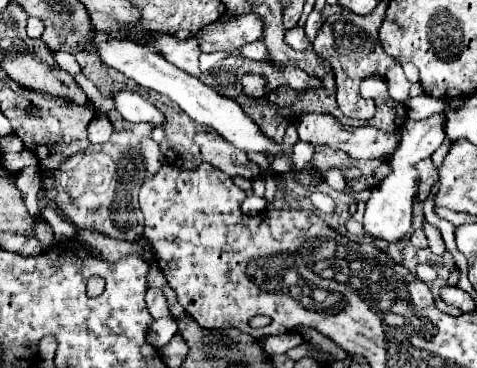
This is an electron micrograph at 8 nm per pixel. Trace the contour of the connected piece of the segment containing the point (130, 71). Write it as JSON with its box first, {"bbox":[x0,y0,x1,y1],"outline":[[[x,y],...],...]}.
{"bbox":[93,34,297,158],"outline":[[[93,34],[93,44],[97,46],[97,52],[101,56],[101,62],[123,72],[127,78],[135,80],[139,86],[149,88],[153,92],[159,92],[163,96],[167,96],[169,100],[173,100],[183,112],[187,112],[189,118],[193,118],[199,124],[209,126],[211,130],[215,130],[217,134],[221,134],[227,142],[231,142],[235,148],[245,150],[245,152],[259,152],[263,156],[269,158],[283,158],[287,152],[291,152],[293,144],[297,142],[295,130],[289,128],[289,140],[287,144],[275,144],[271,138],[267,138],[263,134],[263,130],[241,110],[241,106],[235,100],[229,100],[221,94],[217,94],[213,88],[205,86],[201,80],[197,80],[195,76],[189,76],[187,72],[181,72],[177,66],[169,64],[161,54],[153,52],[147,46],[139,46],[135,42],[119,42],[119,40],[111,40],[111,36]]]}

